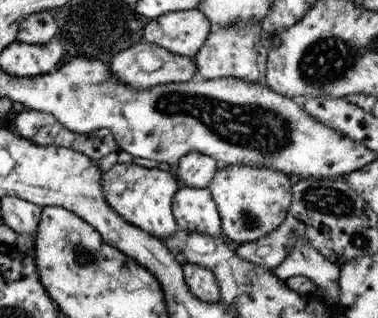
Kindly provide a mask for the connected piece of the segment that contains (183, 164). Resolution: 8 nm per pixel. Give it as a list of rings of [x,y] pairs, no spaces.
[[[188,152],[178,160],[175,176],[181,186],[204,188],[216,171],[216,161],[213,158],[198,152]]]

